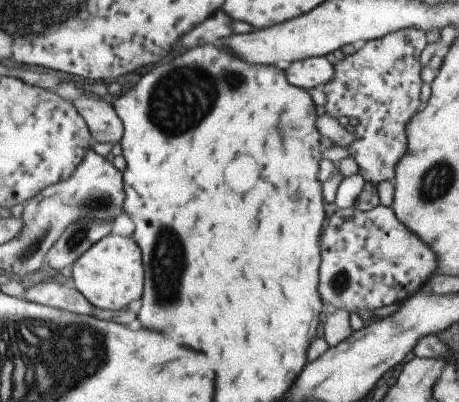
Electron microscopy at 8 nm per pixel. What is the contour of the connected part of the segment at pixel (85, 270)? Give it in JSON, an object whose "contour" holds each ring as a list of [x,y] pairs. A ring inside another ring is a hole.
{"contour":[[[106,235],[88,247],[72,263],[71,279],[76,289],[94,308],[120,310],[138,300],[143,291],[141,252],[132,238]]]}

